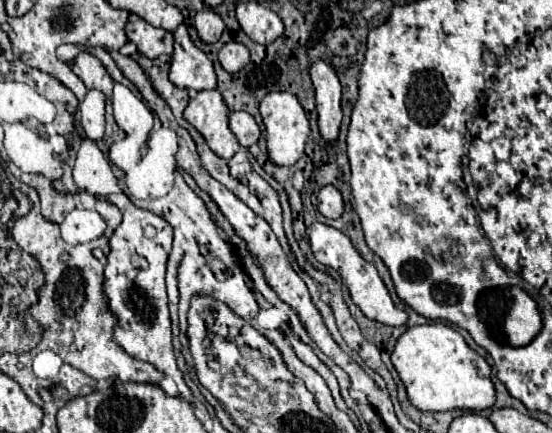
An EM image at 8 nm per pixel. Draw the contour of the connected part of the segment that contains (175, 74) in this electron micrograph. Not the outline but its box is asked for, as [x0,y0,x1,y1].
[169,25,217,89]

